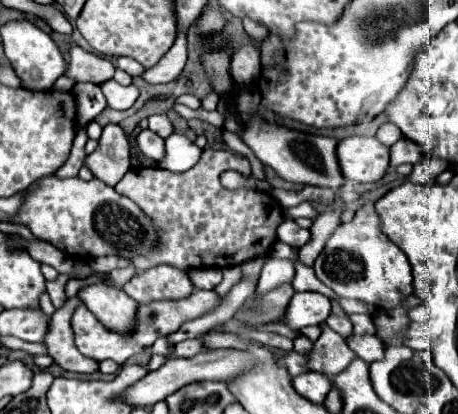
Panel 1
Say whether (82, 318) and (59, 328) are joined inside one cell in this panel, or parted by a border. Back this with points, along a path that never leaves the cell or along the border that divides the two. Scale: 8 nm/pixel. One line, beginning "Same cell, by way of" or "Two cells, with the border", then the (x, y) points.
Two cells, with the border (82, 303), (75, 308), (70, 321), (74, 334), (74, 343), (81, 354), (100, 363)

